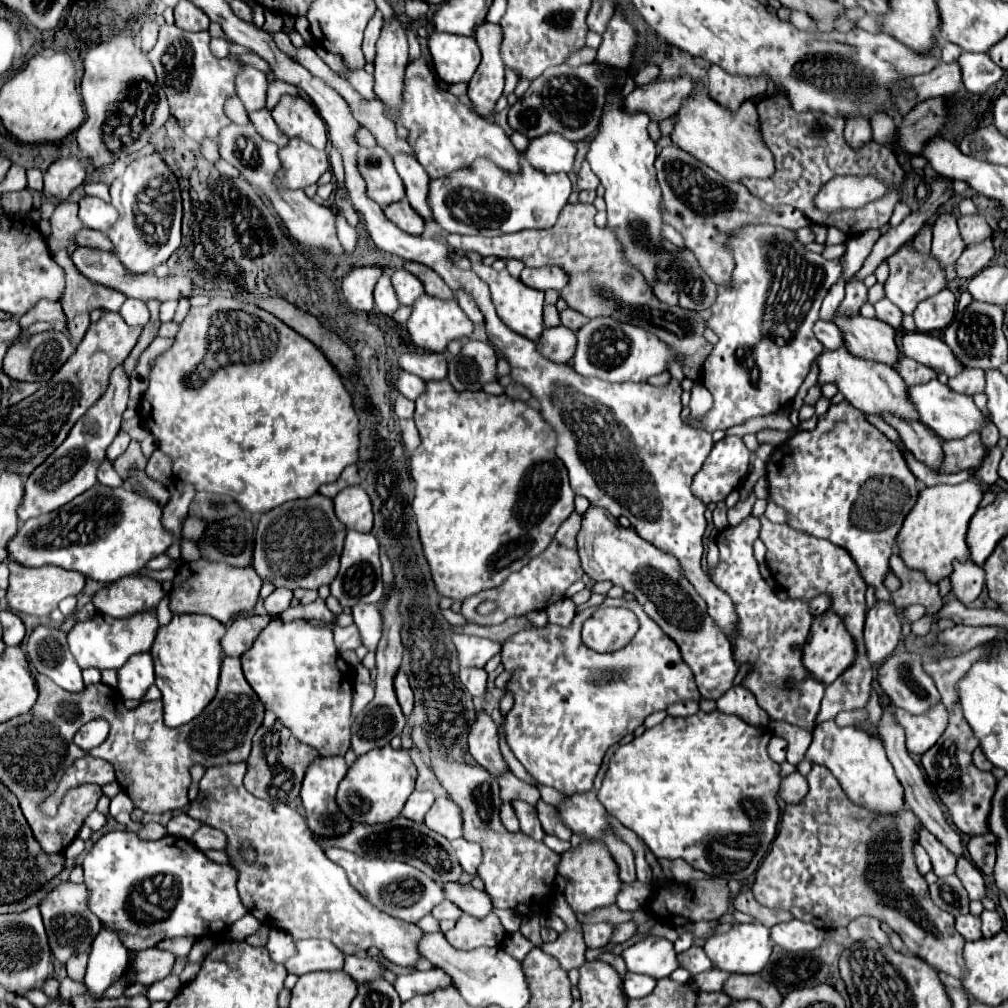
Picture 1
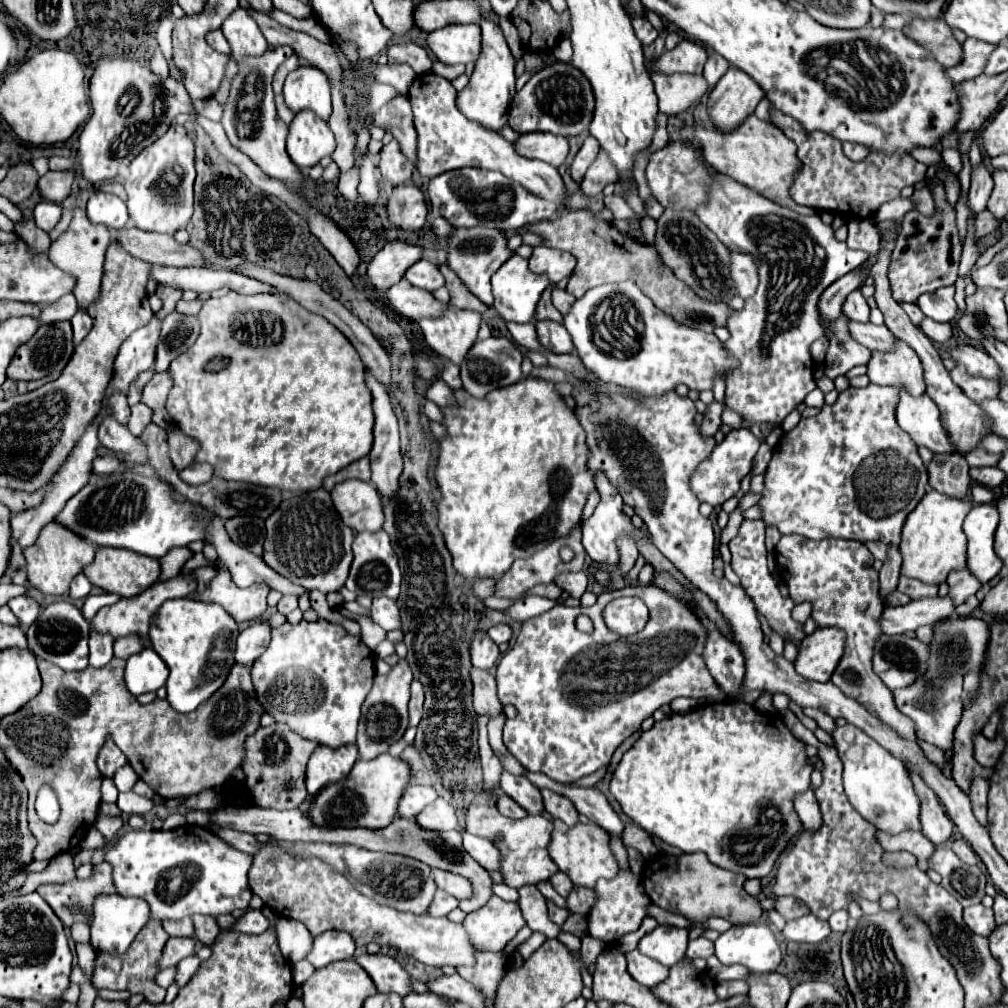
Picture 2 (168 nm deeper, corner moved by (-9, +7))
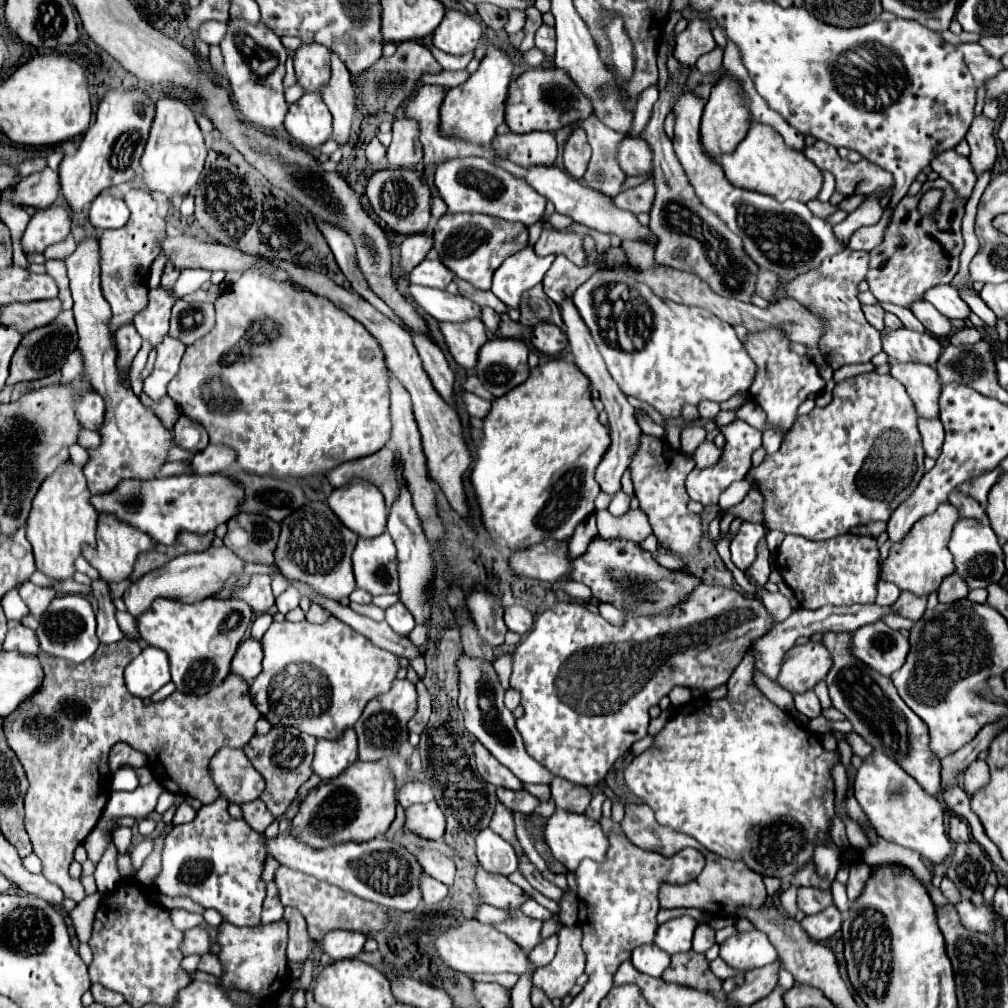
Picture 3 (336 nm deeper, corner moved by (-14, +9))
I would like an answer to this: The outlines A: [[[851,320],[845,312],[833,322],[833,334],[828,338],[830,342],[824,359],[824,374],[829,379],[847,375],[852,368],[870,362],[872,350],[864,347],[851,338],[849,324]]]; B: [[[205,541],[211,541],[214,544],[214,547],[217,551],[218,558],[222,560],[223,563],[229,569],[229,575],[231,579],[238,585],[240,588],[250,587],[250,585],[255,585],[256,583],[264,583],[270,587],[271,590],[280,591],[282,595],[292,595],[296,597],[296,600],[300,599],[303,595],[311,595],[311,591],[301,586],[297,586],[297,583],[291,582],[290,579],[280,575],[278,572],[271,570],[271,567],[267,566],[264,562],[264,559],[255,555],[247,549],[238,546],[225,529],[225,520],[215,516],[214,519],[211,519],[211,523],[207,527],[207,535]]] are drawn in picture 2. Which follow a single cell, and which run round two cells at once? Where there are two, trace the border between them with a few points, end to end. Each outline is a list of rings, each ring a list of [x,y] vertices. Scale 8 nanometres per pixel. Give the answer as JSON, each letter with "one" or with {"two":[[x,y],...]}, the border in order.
{"A":"one","B":"one"}

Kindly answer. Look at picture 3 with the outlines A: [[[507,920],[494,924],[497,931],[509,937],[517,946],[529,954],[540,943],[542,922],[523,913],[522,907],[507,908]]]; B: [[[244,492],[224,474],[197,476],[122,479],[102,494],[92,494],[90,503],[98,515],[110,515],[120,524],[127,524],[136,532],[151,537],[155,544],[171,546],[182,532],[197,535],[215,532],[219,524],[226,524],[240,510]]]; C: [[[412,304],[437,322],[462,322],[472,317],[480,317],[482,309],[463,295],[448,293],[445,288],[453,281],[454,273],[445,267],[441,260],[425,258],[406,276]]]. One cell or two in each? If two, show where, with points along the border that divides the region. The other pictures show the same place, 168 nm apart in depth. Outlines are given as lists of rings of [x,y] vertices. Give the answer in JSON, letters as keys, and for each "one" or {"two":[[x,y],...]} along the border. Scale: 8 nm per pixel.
{"A":"one","B":"one","C":{"two":[[410,284],[442,288],[444,290]]}}

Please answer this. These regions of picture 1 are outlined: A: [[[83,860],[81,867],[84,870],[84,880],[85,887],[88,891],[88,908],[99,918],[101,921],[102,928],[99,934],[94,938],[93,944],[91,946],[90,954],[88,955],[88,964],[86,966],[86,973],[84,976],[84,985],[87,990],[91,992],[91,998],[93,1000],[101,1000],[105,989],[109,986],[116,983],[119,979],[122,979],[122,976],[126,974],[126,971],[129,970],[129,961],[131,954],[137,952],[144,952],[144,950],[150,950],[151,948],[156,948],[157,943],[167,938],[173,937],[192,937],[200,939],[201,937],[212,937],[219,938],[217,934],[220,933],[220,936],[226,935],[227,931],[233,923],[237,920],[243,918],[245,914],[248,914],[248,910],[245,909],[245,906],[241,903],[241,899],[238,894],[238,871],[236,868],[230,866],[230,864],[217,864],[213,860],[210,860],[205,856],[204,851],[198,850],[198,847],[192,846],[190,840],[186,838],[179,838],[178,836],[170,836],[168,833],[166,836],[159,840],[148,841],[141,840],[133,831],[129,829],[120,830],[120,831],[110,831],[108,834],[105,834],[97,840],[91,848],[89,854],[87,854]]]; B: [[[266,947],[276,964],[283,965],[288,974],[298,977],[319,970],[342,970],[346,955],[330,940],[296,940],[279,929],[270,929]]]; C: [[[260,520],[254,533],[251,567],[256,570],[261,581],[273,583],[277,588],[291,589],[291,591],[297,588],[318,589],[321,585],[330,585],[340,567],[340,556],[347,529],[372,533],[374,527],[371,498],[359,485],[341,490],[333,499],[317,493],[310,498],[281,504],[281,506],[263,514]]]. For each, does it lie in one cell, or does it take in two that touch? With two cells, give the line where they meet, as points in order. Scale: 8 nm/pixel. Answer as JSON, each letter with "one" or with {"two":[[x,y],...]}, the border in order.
{"A":{"two":[[102,927],[104,926],[112,930],[122,945],[131,953]]},"B":{"two":[[294,939],[294,951],[281,964]]},"C":{"two":[[333,499],[334,513],[346,529]]}}

